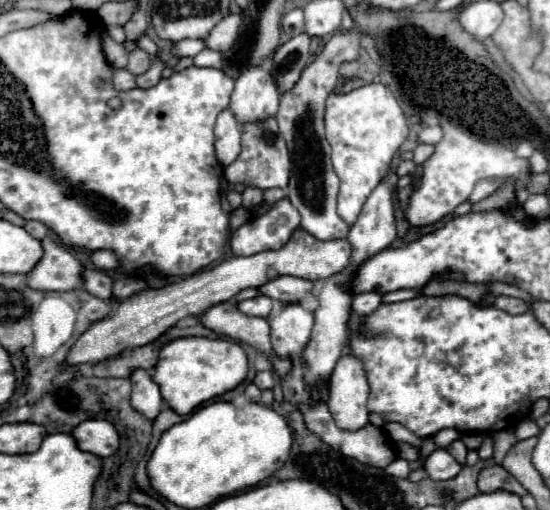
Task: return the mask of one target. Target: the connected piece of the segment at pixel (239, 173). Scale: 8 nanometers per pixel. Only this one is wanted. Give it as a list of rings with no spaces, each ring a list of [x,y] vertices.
[[[268,117],[264,121],[250,121],[242,123],[242,151],[238,159],[224,169],[226,179],[230,183],[244,183],[244,185],[254,185],[260,189],[272,189],[288,187],[288,177],[290,177],[290,157],[288,157],[288,147],[284,137],[280,137],[278,123],[274,117]]]

